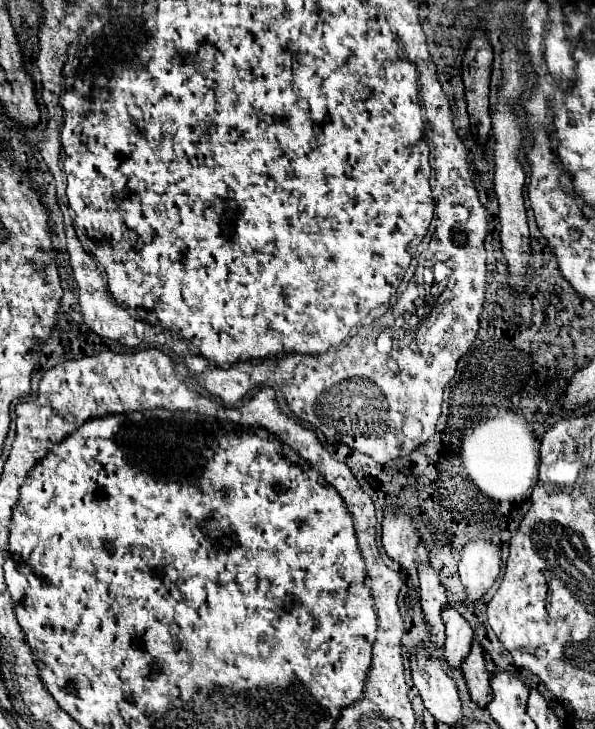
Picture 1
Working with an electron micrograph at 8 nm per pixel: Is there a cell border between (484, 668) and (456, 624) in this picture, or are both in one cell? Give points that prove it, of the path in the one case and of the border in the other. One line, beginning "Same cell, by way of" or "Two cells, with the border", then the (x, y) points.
Two cells, with the border (461, 669), (462, 663), (470, 654), (472, 643), (475, 640)

